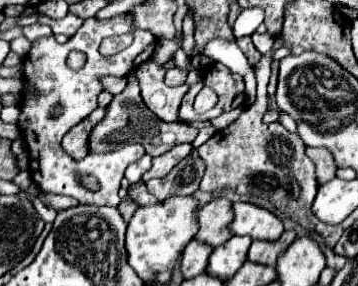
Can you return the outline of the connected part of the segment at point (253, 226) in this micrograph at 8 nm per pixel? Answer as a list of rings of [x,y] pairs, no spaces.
[[[234,203],[234,223],[230,229],[236,235],[276,241],[282,235],[284,225],[274,213],[264,207],[258,207],[254,203]]]

